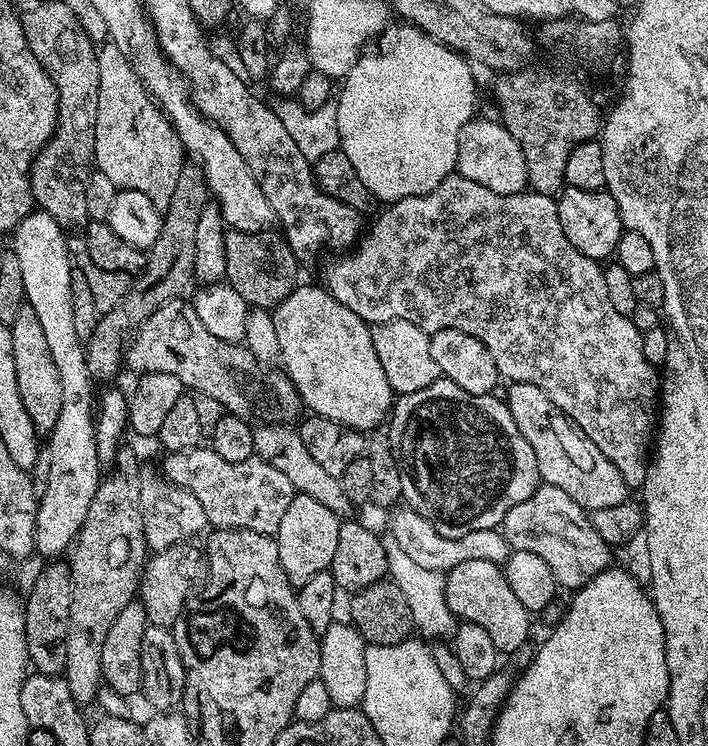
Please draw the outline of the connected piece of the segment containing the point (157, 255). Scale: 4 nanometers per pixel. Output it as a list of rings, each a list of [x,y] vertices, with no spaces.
[[[186,162],[180,167],[178,182],[174,186],[174,194],[170,198],[170,206],[166,206],[166,210],[162,213],[158,242],[154,242],[154,246],[147,249],[143,270],[133,279],[132,284],[128,287],[128,292],[122,298],[122,302],[118,302],[118,306],[114,306],[114,310],[103,313],[99,322],[96,323],[96,329],[92,331],[91,336],[87,337],[86,362],[93,381],[115,381],[112,379],[119,374],[120,368],[122,372],[124,349],[130,334],[135,333],[140,324],[146,322],[146,318],[150,318],[150,314],[154,314],[154,310],[158,310],[158,306],[162,306],[167,300],[183,297],[188,283],[193,283],[196,274],[194,270],[194,241],[198,230],[198,218],[202,218],[202,210],[209,202],[210,193],[203,170],[195,162]]]

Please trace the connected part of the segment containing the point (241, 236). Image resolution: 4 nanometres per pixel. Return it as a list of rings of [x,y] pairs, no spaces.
[[[272,230],[254,232],[225,231],[224,249],[226,250],[226,282],[247,304],[255,308],[275,309],[277,304],[287,298],[298,286],[296,280],[297,253],[283,235]]]

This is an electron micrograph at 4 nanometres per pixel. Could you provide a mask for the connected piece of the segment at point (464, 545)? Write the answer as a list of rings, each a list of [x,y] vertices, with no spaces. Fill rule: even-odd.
[[[397,507],[392,514],[391,539],[396,540],[398,546],[402,546],[402,550],[405,551],[408,558],[418,562],[418,566],[422,566],[426,570],[446,574],[451,568],[462,562],[474,562],[474,558],[482,558],[482,562],[503,565],[509,556],[510,549],[504,533],[495,528],[474,530],[474,534],[462,534],[462,538],[446,538],[442,534],[438,534],[438,530],[434,530],[432,523],[426,518],[422,518],[422,514],[418,514],[410,507]]]

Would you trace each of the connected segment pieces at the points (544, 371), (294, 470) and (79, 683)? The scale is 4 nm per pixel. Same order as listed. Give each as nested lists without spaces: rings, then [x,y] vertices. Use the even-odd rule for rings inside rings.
[[[453,174],[447,176],[430,194],[411,196],[401,200],[393,200],[388,208],[372,225],[367,225],[354,250],[340,254],[328,268],[326,287],[335,300],[342,302],[358,318],[362,318],[370,326],[385,324],[391,320],[414,322],[426,333],[438,330],[462,330],[462,334],[470,334],[470,338],[478,338],[486,350],[490,350],[490,358],[494,358],[494,366],[498,366],[501,377],[505,381],[518,384],[538,386],[554,402],[554,406],[563,412],[581,432],[584,432],[614,467],[618,474],[628,483],[629,489],[643,489],[648,477],[650,449],[654,444],[654,429],[658,424],[658,405],[662,400],[662,380],[658,375],[657,365],[651,364],[643,349],[644,333],[634,326],[631,316],[618,314],[614,305],[606,295],[606,278],[604,268],[597,261],[586,258],[582,250],[570,246],[570,238],[562,230],[562,222],[558,219],[558,206],[555,199],[546,192],[525,190],[518,194],[494,194],[494,190],[486,190],[486,186],[478,186],[478,182],[470,182],[470,178]]]
[[[260,422],[253,427],[252,433],[254,434],[255,455],[259,459],[270,462],[270,466],[275,466],[289,480],[293,493],[315,498],[317,502],[322,502],[322,506],[326,506],[326,510],[330,510],[338,517],[344,518],[349,515],[350,503],[345,491],[342,490],[339,476],[326,474],[326,470],[322,470],[321,464],[307,452],[306,446],[302,446],[300,433],[291,423],[265,424]]]
[[[128,446],[116,451],[116,462],[112,472],[101,479],[98,490],[94,494],[94,502],[90,502],[90,510],[86,510],[84,525],[76,535],[70,548],[70,567],[72,569],[72,601],[70,602],[70,630],[66,634],[66,666],[63,678],[70,686],[70,694],[74,702],[81,706],[95,701],[102,689],[102,646],[106,642],[106,633],[114,626],[114,618],[126,610],[128,604],[137,599],[140,578],[144,571],[149,546],[144,540],[144,527],[140,513],[140,477],[142,469],[136,461],[134,453]]]

